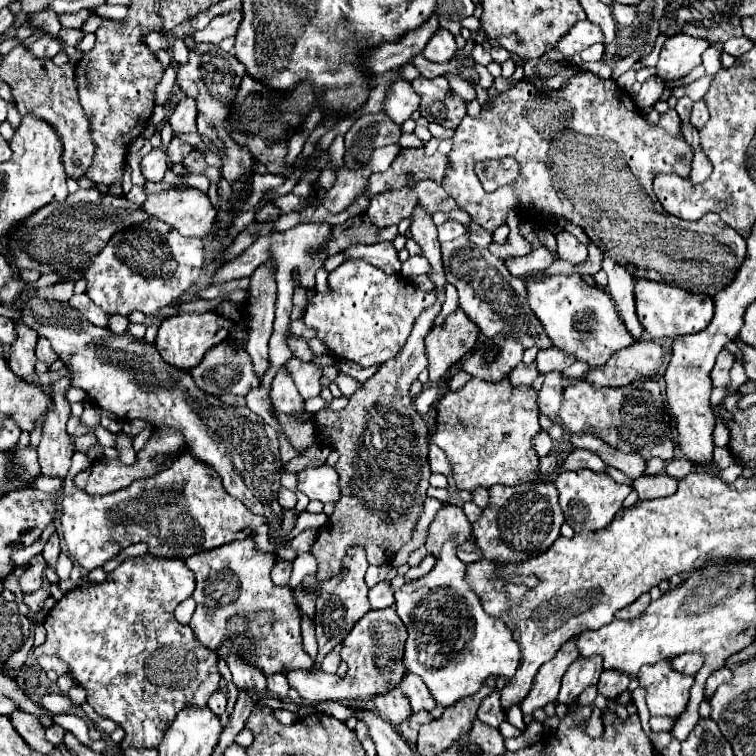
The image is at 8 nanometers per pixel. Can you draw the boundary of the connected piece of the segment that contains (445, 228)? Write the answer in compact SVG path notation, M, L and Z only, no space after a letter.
M443 222L441 226L437 226L439 232L439 242L447 242L447 240L455 240L459 236L465 234L465 228L459 222Z

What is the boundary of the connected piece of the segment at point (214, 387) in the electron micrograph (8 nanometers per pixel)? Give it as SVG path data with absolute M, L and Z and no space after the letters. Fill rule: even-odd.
M225 340L225 342L217 344L215 348L211 348L203 356L203 360L191 370L191 376L193 376L195 384L201 390L205 390L207 394L213 394L213 396L223 396L223 394L245 396L251 388L261 384L259 376L253 370L253 362L249 358L249 354L245 352L245 348L241 344L235 344L235 342L229 342L229 340Z

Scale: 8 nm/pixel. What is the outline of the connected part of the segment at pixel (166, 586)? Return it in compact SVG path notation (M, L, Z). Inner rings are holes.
M145 554L145 556L137 556L137 558L127 558L123 560L107 578L107 582L103 584L91 584L91 582L85 582L77 588L73 588L71 592L67 592L57 604L55 608L49 612L49 616L45 618L43 626L47 630L47 640L37 646L33 652L35 656L45 656L45 654L55 654L59 656L61 660L65 660L69 664L69 674L73 678L73 682L77 686L81 686L85 692L87 692L87 704L101 716L113 720L115 724L121 724L123 730L125 730L125 738L121 740L121 748L127 750L127 748L157 748L159 742L161 742L161 736L165 734L165 730L169 728L169 724L175 720L177 712L183 710L183 708L189 708L189 706L197 706L197 708L205 708L207 706L207 700L213 692L217 692L221 688L221 674L217 672L217 660L215 654L211 654L211 650L203 650L203 646L199 646L199 640L195 638L193 630L189 626L183 626L175 620L173 616L173 610L179 602L187 600L195 590L195 574L191 570L187 570L185 562L179 562L179 558L173 558L173 560L165 560L165 558L155 558L151 554Z

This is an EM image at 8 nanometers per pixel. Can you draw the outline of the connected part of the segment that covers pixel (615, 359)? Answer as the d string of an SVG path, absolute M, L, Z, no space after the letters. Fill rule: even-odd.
M639 340L635 346L623 348L613 354L607 366L599 370L589 370L585 380L595 386L627 386L653 378L663 364L661 344L653 340Z

